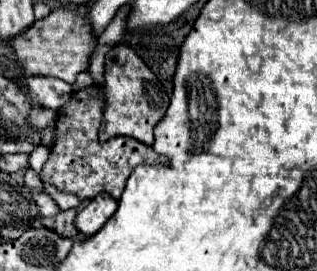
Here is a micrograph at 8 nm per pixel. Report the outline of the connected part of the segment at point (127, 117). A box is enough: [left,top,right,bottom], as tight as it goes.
[99,44,169,146]

